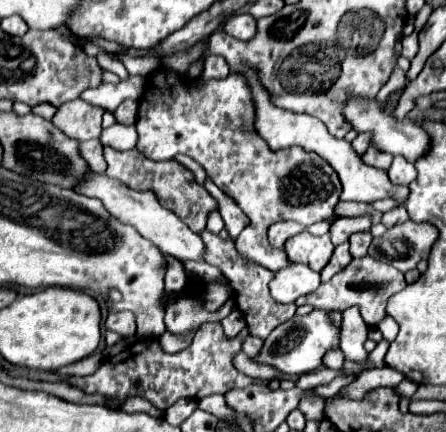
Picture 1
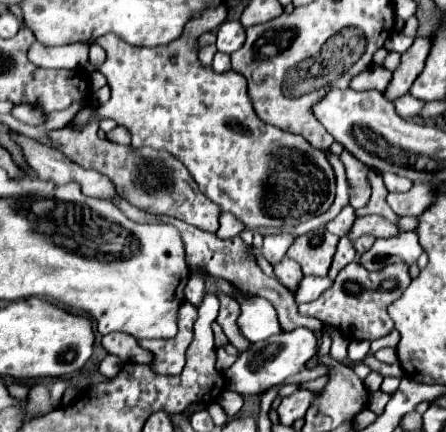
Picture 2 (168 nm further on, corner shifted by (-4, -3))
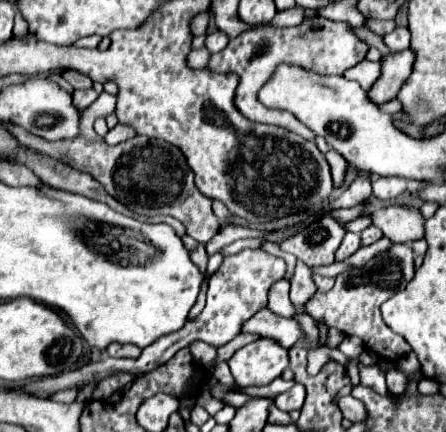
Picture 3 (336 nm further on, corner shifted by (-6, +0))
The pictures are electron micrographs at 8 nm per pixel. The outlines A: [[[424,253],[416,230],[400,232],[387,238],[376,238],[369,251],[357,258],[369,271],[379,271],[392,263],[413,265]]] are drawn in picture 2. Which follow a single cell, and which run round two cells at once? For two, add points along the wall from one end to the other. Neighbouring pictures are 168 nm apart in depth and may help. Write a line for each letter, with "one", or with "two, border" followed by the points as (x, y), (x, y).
A: one

